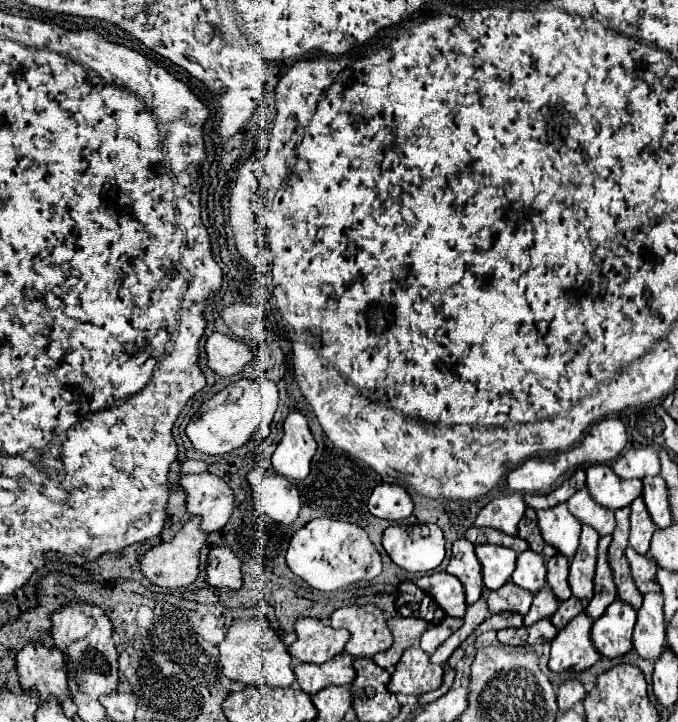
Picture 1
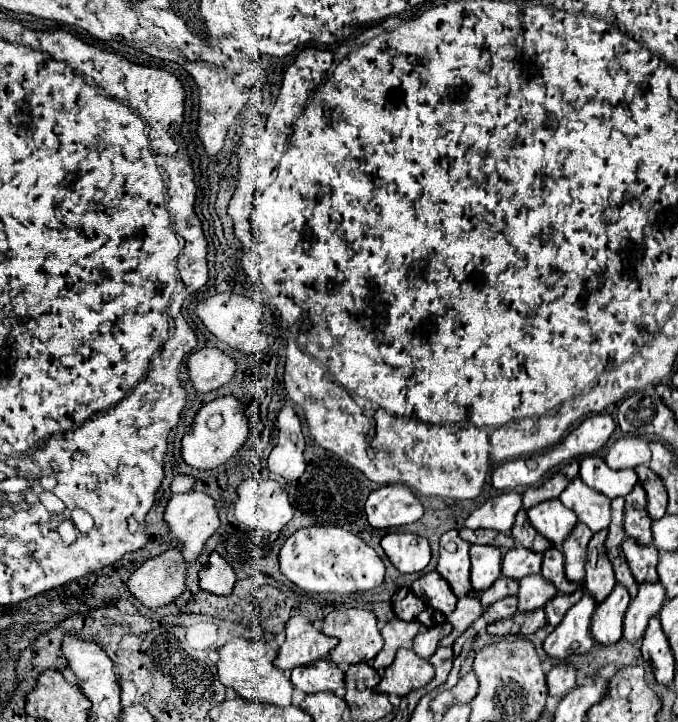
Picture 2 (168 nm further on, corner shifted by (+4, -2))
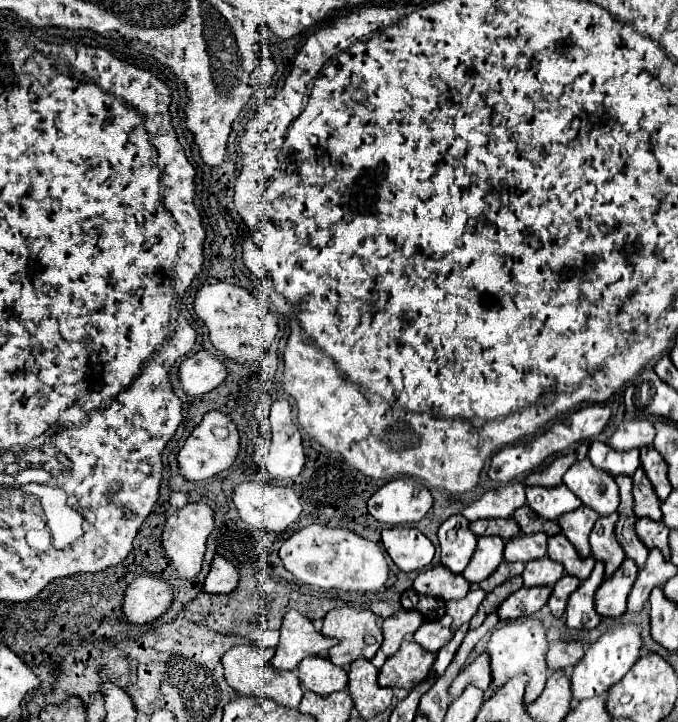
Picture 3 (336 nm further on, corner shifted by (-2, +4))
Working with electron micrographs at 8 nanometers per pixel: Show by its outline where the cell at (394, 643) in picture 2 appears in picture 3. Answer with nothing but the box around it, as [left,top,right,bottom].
[382,610,424,658]

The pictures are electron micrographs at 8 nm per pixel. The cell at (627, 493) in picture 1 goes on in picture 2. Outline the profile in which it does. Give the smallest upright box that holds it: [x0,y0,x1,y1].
[580,456,638,498]

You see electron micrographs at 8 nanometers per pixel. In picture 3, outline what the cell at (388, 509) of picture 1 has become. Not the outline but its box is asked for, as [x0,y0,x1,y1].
[368,478,432,526]

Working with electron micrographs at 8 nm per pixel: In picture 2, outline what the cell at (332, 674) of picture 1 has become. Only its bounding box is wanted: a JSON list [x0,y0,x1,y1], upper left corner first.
[290,658,344,694]

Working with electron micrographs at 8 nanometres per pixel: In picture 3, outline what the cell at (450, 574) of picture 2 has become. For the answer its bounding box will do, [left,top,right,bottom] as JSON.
[438,516,476,574]

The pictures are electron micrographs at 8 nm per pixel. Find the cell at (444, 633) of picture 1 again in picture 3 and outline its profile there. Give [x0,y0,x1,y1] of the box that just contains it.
[414,614,452,652]

